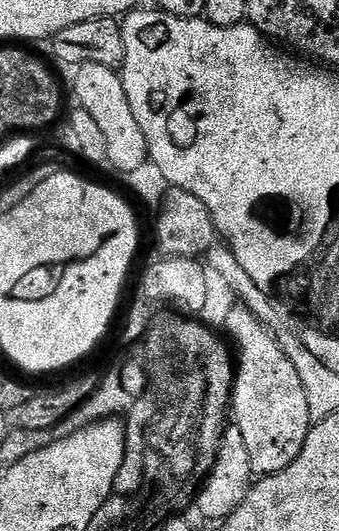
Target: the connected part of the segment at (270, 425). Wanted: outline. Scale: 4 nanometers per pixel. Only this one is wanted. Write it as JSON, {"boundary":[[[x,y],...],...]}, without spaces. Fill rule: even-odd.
{"boundary":[[[236,311],[225,320],[225,328],[229,331],[228,339],[235,345],[236,377],[233,381],[231,399],[232,423],[239,430],[239,434],[243,434],[247,454],[251,457],[251,470],[258,477],[270,476],[291,466],[291,462],[299,458],[299,450],[303,450],[303,442],[307,442],[307,434],[311,427],[307,410],[307,393],[303,391],[303,381],[299,379],[299,370],[291,366],[291,358],[287,358],[285,351],[277,345],[272,332],[262,324],[254,312]]]}

